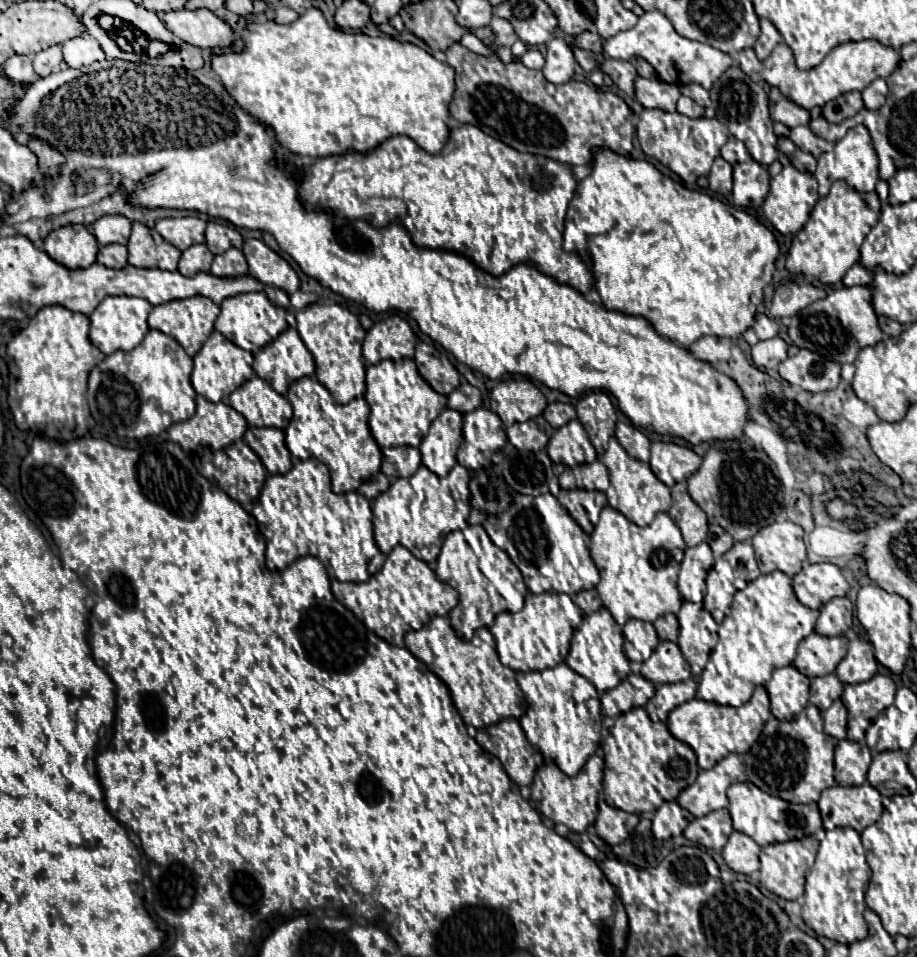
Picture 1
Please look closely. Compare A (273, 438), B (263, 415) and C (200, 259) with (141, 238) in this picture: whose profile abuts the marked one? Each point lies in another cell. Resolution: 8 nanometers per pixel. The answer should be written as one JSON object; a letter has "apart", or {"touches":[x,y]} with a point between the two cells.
{"A":"apart","B":"apart","C":{"touches":[178,260]}}

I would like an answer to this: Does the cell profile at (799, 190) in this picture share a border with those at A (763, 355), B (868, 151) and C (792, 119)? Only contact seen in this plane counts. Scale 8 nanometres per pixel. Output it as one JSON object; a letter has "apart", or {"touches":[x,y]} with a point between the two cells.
{"A":"apart","B":{"touches":[817,184]},"C":"apart"}

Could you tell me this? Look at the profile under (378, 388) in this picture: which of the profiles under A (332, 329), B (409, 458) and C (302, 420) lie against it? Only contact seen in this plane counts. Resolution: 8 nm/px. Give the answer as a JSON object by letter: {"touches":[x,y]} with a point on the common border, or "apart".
{"A":{"touches":[365,381]},"B":{"touches":[400,445]},"C":{"touches":[369,425]}}

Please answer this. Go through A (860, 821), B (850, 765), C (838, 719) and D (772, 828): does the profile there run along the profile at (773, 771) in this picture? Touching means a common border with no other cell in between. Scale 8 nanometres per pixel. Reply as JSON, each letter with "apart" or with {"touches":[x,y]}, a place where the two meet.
{"A":{"touches":[823,791]},"B":{"touches":[834,762]},"C":{"touches":[830,735]},"D":{"touches":[768,792]}}

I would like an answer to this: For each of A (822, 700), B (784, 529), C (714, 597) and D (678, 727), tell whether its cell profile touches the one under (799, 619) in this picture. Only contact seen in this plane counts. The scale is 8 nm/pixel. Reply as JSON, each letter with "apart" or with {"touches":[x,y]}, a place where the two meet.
{"A":"apart","B":{"touches":[778,570]},"C":{"touches":[730,608]},"D":{"touches":[716,702]}}

